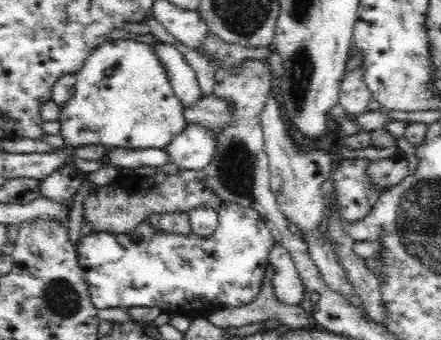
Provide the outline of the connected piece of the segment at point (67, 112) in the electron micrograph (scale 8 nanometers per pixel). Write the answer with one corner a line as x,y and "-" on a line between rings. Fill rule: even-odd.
108,38
86,56
80,69
74,74
73,90
69,99
60,105
56,119
60,124
58,137
64,142
66,150
90,145
124,150
163,149
174,140
174,136
185,130
185,109
173,94
166,72
150,45
130,38

